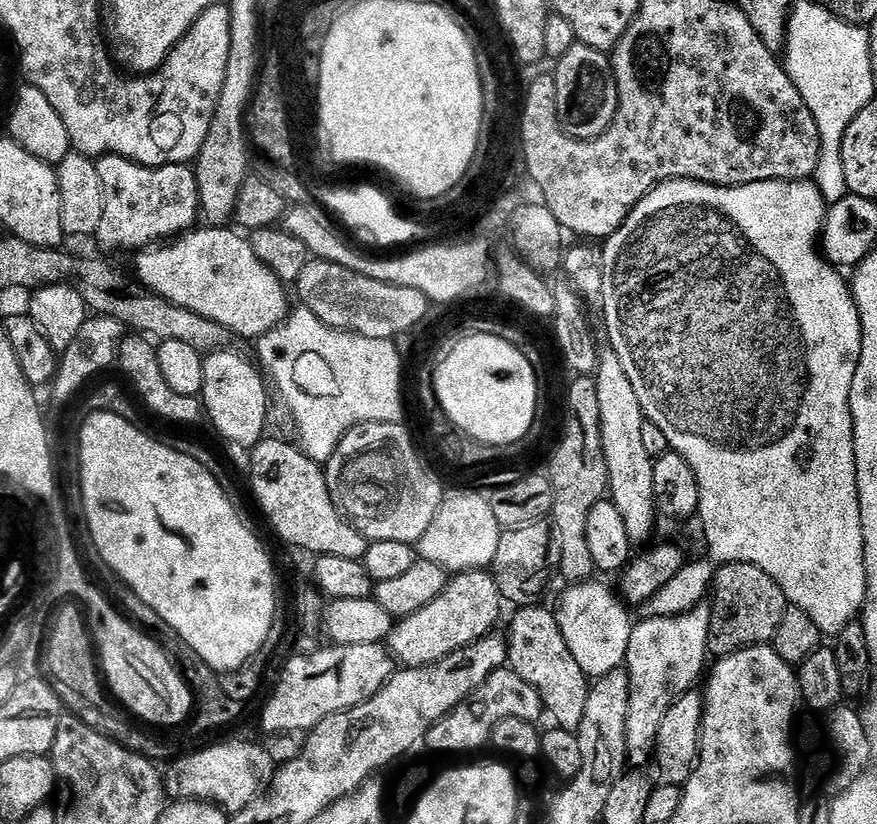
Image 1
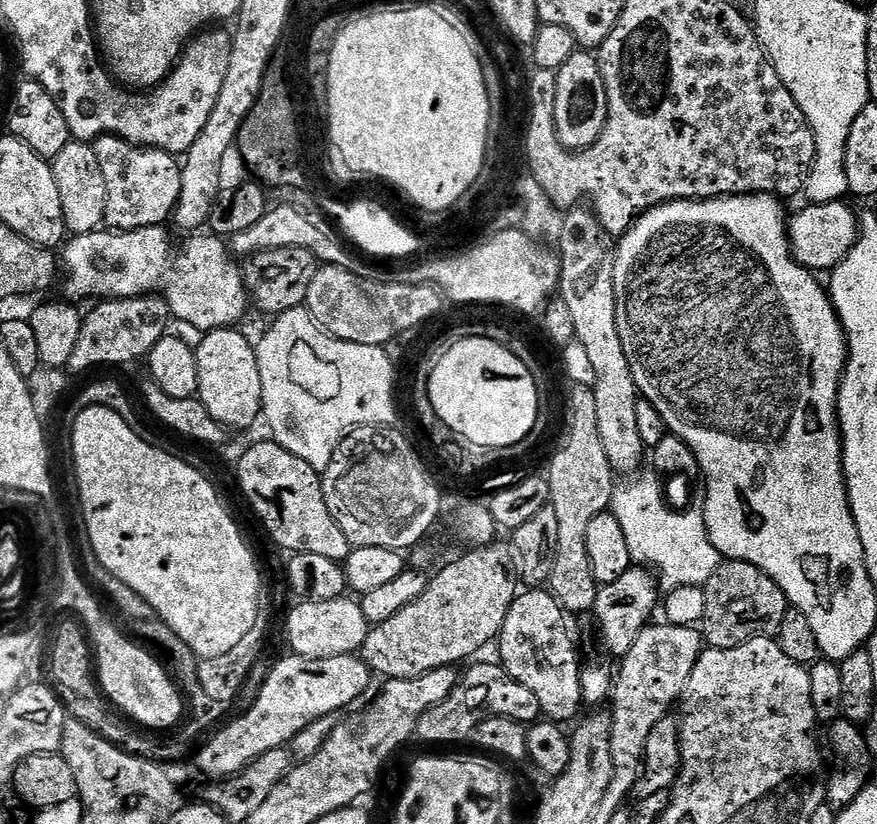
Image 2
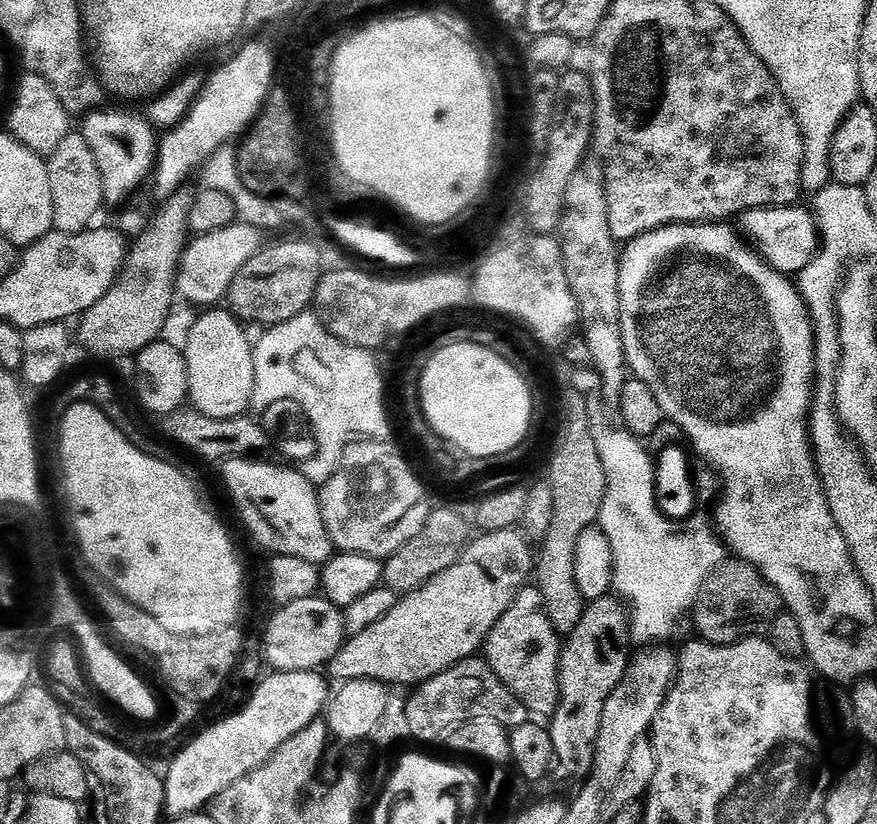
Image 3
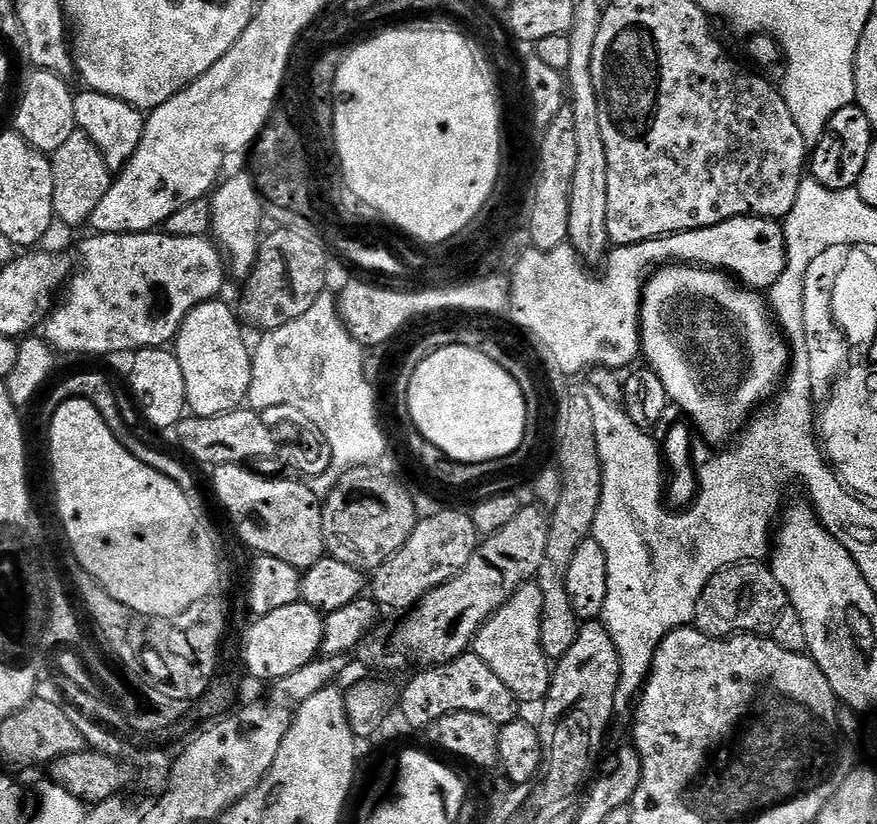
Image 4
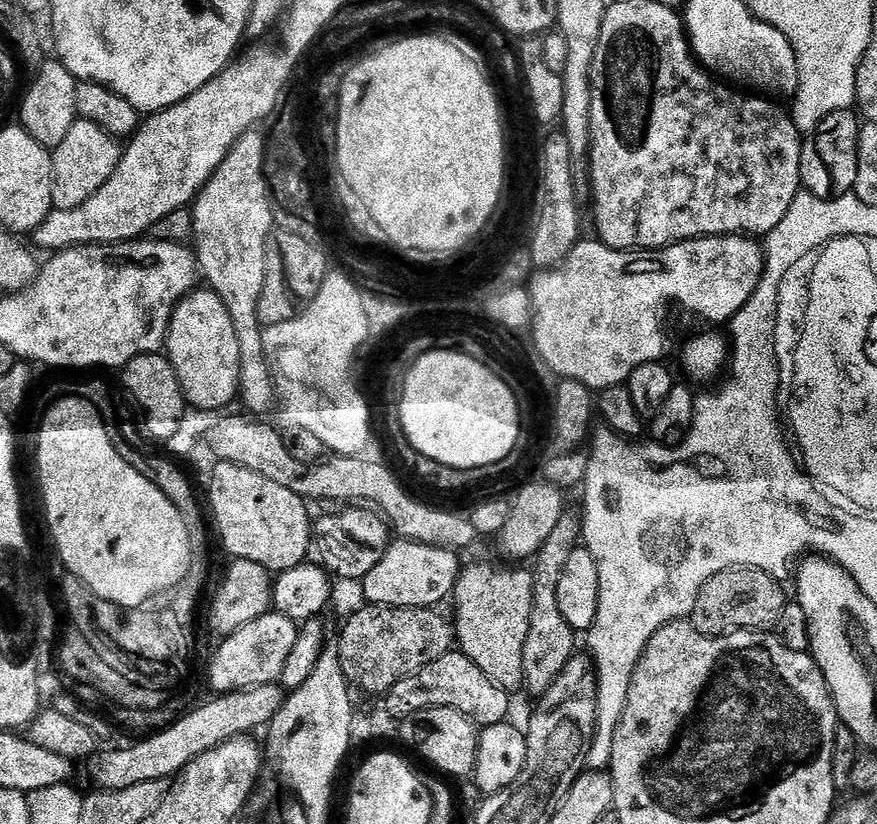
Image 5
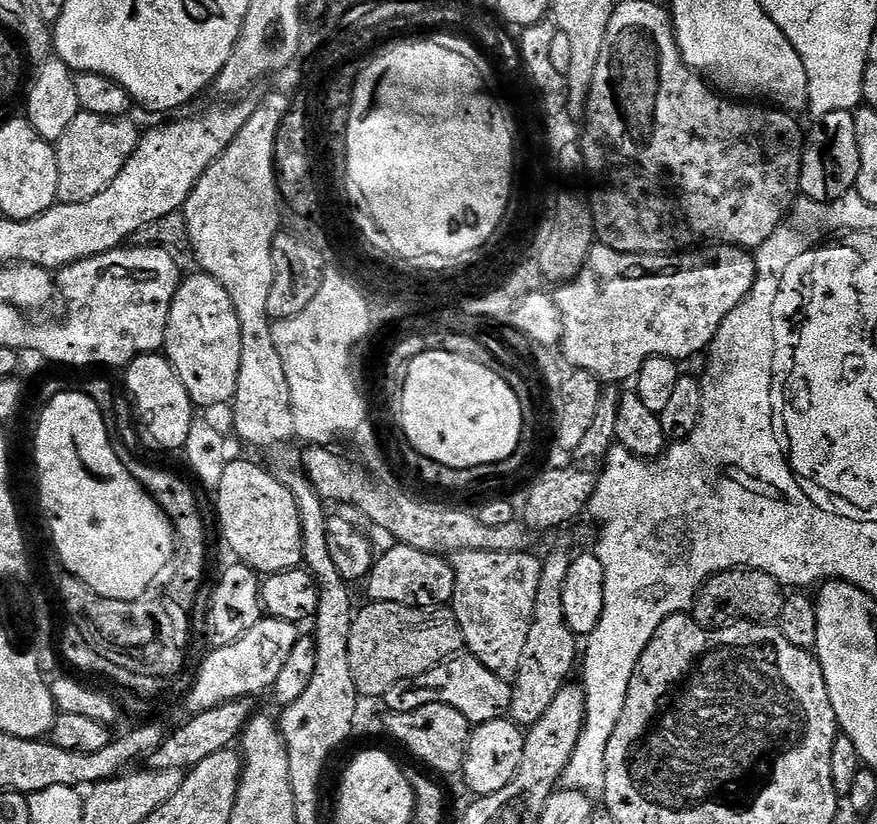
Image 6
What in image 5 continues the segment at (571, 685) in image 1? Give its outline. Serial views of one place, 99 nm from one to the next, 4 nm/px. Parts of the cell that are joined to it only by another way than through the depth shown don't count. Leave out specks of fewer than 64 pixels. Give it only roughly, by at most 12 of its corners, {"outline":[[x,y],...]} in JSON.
{"outline":[[465,567],[454,640],[499,688],[525,687],[532,572]]}

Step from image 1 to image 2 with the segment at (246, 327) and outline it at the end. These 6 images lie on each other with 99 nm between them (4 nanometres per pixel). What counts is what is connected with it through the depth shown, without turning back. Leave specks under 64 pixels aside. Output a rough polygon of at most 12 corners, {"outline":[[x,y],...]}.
{"outline":[[167,227],[97,230],[62,248],[69,301],[159,294],[200,334],[250,297],[215,234],[168,252]]}

